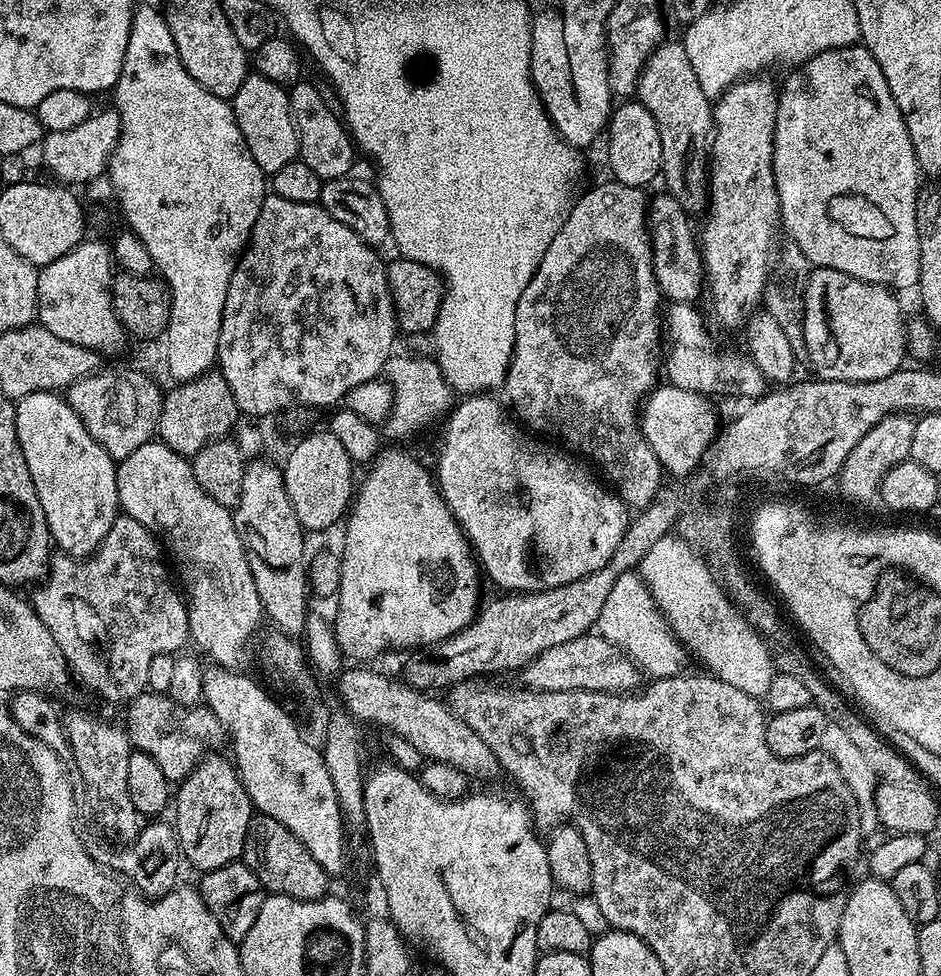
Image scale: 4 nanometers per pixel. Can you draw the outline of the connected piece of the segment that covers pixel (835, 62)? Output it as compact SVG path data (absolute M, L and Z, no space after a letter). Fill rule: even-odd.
M854 43L846 45L845 48L826 49L824 52L810 57L801 68L804 68L801 72L790 73L784 80L784 88L782 84L779 89L776 102L776 125L774 126L772 165L774 166L774 182L780 203L780 219L783 231L788 231L786 233L787 239L796 243L801 257L807 263L809 260L809 265L817 268L833 268L859 280L865 280L867 284L883 284L891 286L893 289L915 289L918 282L918 270L920 269L916 198L922 187L922 173L914 158L914 146L910 142L906 122L902 122L902 114L890 94L890 86L886 86L886 78L882 78L882 70L878 66L878 62L874 62L868 48L859 43Z

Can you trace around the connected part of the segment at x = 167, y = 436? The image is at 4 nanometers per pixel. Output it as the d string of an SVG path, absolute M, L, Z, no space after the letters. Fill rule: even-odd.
M219 370L203 372L198 378L185 380L172 387L176 388L163 393L158 425L159 439L170 446L170 450L191 458L198 450L202 450L202 446L227 437L237 427L242 413L238 402L234 402L234 394L230 394L226 378Z

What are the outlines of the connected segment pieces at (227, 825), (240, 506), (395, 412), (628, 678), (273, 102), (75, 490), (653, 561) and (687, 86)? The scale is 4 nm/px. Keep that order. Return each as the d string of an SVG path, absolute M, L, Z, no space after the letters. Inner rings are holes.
M208 754L190 775L179 781L174 792L176 820L174 827L180 839L183 859L197 868L197 873L213 872L243 857L248 827L254 815L252 799L240 781L233 761L227 755Z
M256 458L245 467L242 478L242 494L234 509L232 521L238 530L238 538L248 551L250 570L254 574L254 586L258 586L258 598L264 607L265 617L277 624L283 635L299 637L304 630L307 608L310 599L310 581L306 571L306 555L304 556L304 536L306 530L298 522L294 514L294 506L286 494L284 473L265 458Z
M393 354L384 363L383 377L393 392L393 404L384 422L384 428L392 436L406 436L428 427L436 418L443 419L451 409L454 394L445 382L444 375L435 359Z
M598 632L580 635L569 642L559 643L531 660L519 671L519 683L533 692L565 692L586 689L591 692L619 692L637 689L643 673L618 645Z
M249 74L242 86L238 86L238 94L232 96L230 103L238 130L242 130L242 138L246 138L250 154L254 154L254 162L258 162L265 174L282 170L286 162L297 159L300 147L296 127L292 121L288 92L282 86L270 82L270 78Z
M35 392L15 401L15 405L16 437L26 458L34 490L38 490L38 502L48 523L53 545L61 553L69 556L77 558L91 556L99 548L102 538L110 534L110 526L114 526L116 517L122 512L116 485L117 461L112 460L110 454L106 454L106 450L102 450L102 446L94 442L94 438L90 438L86 426L82 426L82 418L74 414L74 410L63 395L54 392Z
M671 534L662 538L658 538L658 542L654 542L654 546L650 546L650 550L648 551L648 555L646 557L646 565L647 564L647 586L651 590L652 596L656 599L656 605L660 608L661 612L663 612L664 617L668 619L668 627L671 628L672 633L676 635L676 637L680 640L680 643L684 645L685 649L687 649L691 655L693 652L693 654L696 655L706 667L708 667L705 669L707 669L711 675L717 676L722 682L730 682L730 686L736 687L737 690L746 690L746 694L750 694L751 696L757 698L762 698L766 694L767 688L770 687L770 678L772 677L772 673L774 671L774 656L770 651L770 648L768 652L769 641L765 639L765 637L761 635L759 631L757 631L754 625L747 620L744 613L742 613L736 604L729 599L725 585L721 583L721 581L719 584L719 582L716 581L715 574L708 569L709 561L705 559L705 557L701 556L700 553L695 550L695 548L687 544L686 541L682 540L680 536Z
M665 39L648 56L644 68L640 71L636 96L640 103L654 114L658 122L658 138L662 138L662 180L665 180L667 191L676 197L677 202L690 214L703 213L706 208L706 157L710 152L710 141L714 131L712 127L713 101L703 92L694 69L690 66L689 55L679 39Z

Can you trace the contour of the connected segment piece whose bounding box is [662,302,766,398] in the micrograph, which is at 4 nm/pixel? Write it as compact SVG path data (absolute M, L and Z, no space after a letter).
M672 302L667 305L666 351L662 356L662 372L667 383L673 384L675 388L705 394L733 392L736 396L748 396L747 398L764 395L764 375L760 373L751 356L740 352L735 352L732 348L721 348L712 341L696 306L688 302Z

